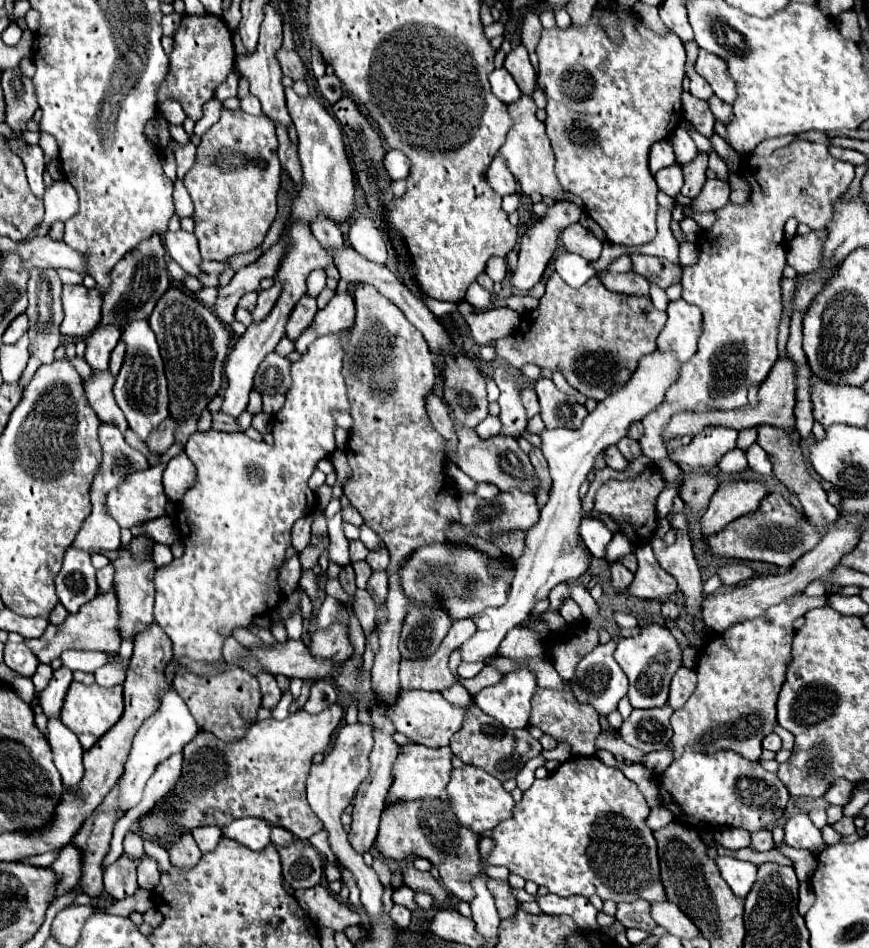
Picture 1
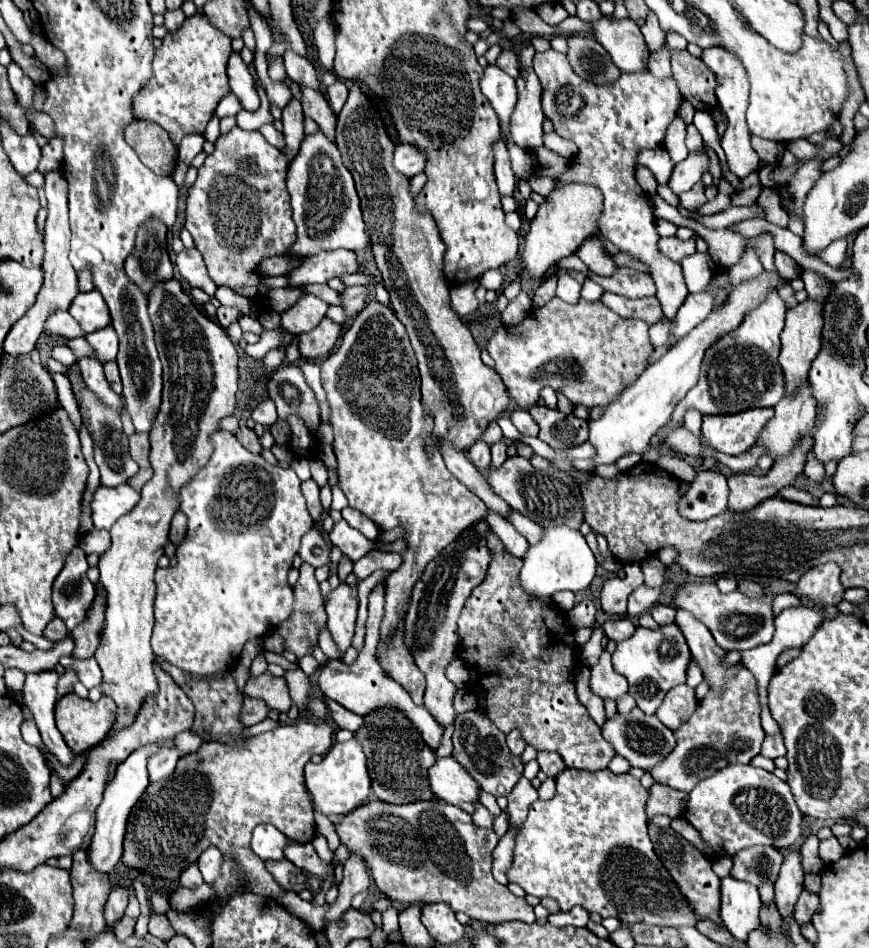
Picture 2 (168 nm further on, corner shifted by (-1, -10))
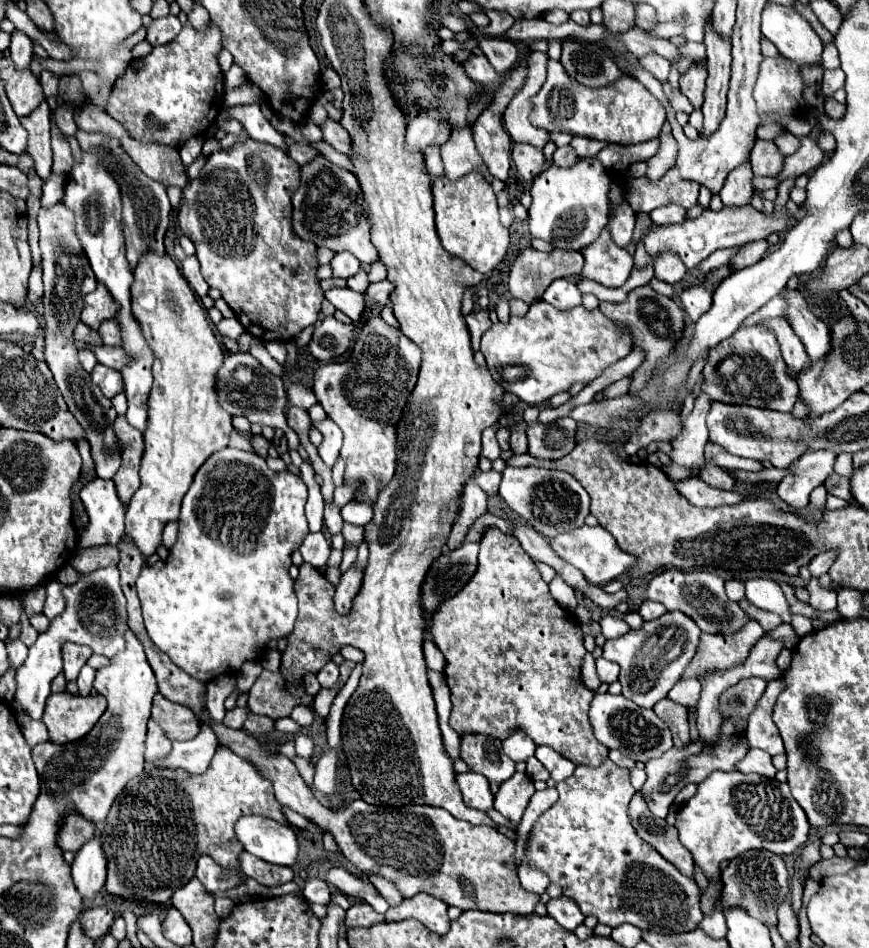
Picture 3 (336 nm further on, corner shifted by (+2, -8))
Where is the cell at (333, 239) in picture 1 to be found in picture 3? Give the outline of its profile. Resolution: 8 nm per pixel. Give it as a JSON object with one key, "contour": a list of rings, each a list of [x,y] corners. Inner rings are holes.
{"contour":[[[337,253],[333,257],[333,261],[331,261],[331,267],[333,267],[333,277],[349,279],[349,277],[353,277],[361,269],[361,263],[351,253]]]}

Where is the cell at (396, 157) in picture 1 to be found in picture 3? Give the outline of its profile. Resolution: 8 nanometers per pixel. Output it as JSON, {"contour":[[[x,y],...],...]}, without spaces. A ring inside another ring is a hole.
{"contour":[[[419,113],[407,127],[407,147],[423,151],[427,145],[443,145],[451,129],[435,121],[435,113]]]}

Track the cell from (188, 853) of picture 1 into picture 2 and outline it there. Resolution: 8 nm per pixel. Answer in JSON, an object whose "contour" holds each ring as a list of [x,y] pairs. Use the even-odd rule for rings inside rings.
{"contour":[[[192,863],[190,867],[186,867],[186,871],[182,871],[178,883],[180,883],[182,887],[188,887],[188,889],[196,889],[196,887],[200,887],[200,885],[204,883],[204,879],[202,879],[202,873],[198,871],[198,865]]]}

